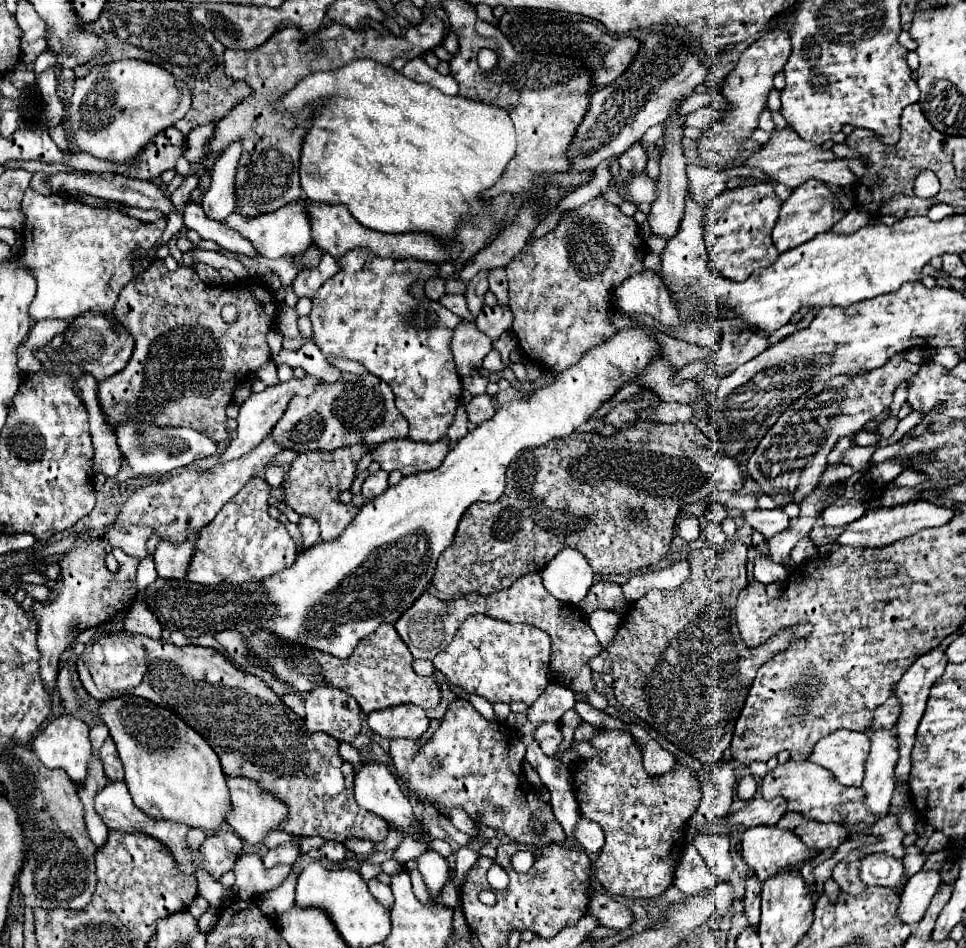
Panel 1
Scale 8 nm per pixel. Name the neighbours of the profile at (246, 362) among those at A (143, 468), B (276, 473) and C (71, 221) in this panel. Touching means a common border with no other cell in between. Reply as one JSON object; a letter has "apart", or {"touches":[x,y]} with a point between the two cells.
{"A":{"touches":[167,426]},"B":"apart","C":{"touches":[120,292]}}

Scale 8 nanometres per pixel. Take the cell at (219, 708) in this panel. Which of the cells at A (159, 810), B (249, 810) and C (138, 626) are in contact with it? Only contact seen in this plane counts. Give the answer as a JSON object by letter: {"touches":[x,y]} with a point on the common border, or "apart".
{"A":{"touches":[181,718]},"B":{"touches":[268,791]},"C":{"touches":[141,634]}}

